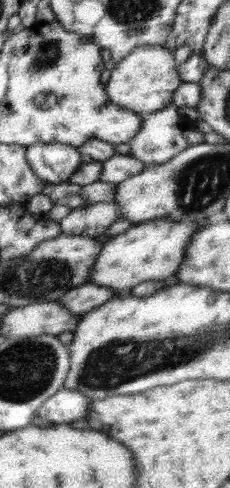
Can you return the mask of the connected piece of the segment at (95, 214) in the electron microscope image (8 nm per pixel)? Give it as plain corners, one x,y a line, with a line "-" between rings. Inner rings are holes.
98,201
90,206
74,208
60,220
62,233
96,238
122,218
122,211
116,201

